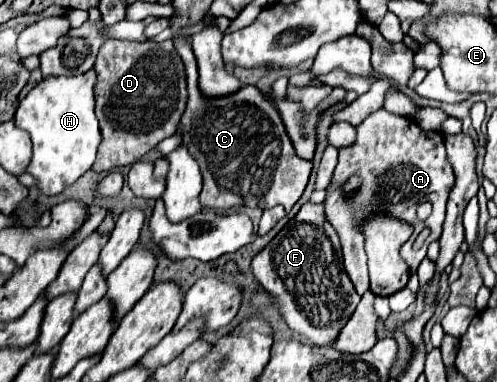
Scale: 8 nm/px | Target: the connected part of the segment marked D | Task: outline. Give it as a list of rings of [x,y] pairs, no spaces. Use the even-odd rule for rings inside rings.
[[[108,40],[98,50],[98,58],[94,64],[96,70],[96,118],[100,122],[102,142],[96,154],[96,162],[92,166],[94,172],[108,172],[118,166],[128,166],[138,162],[144,154],[156,148],[158,142],[172,136],[178,128],[180,114],[184,112],[188,90],[186,90],[186,74],[182,58],[178,56],[172,40],[166,42],[148,42],[136,44],[128,40]]]

